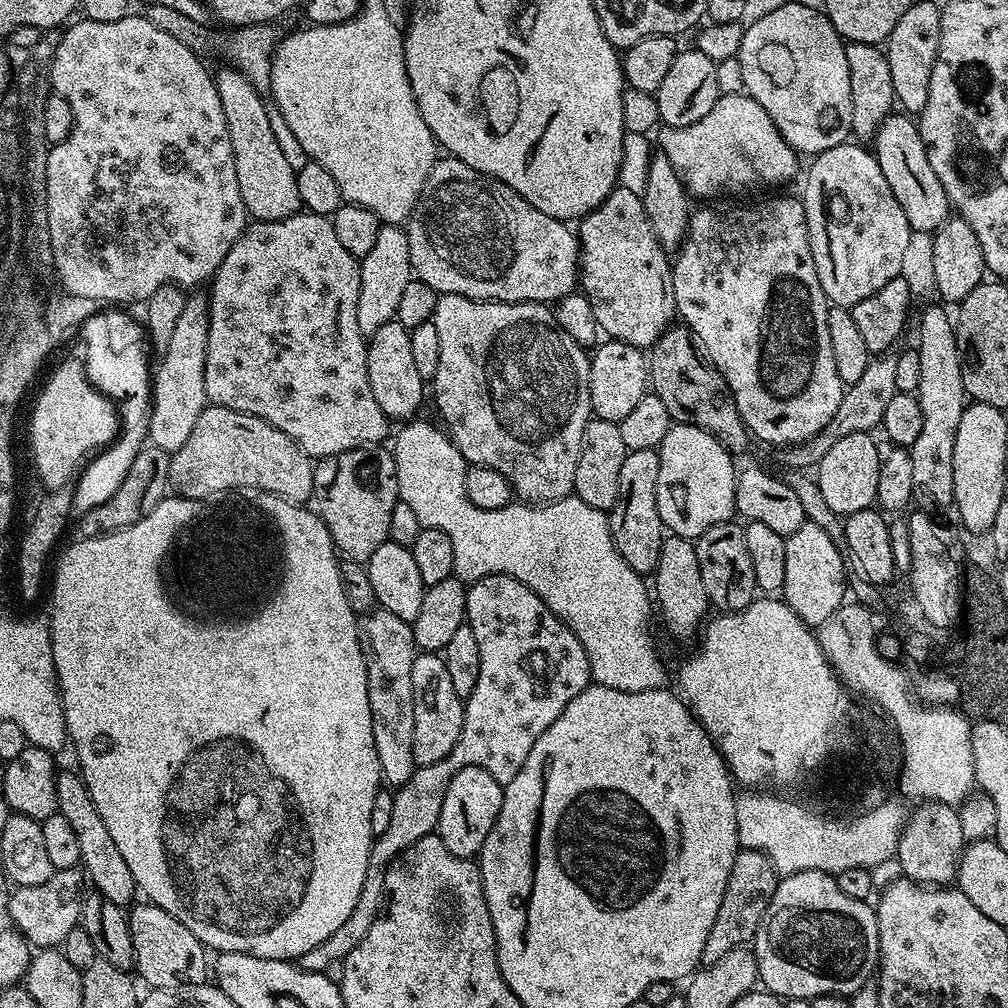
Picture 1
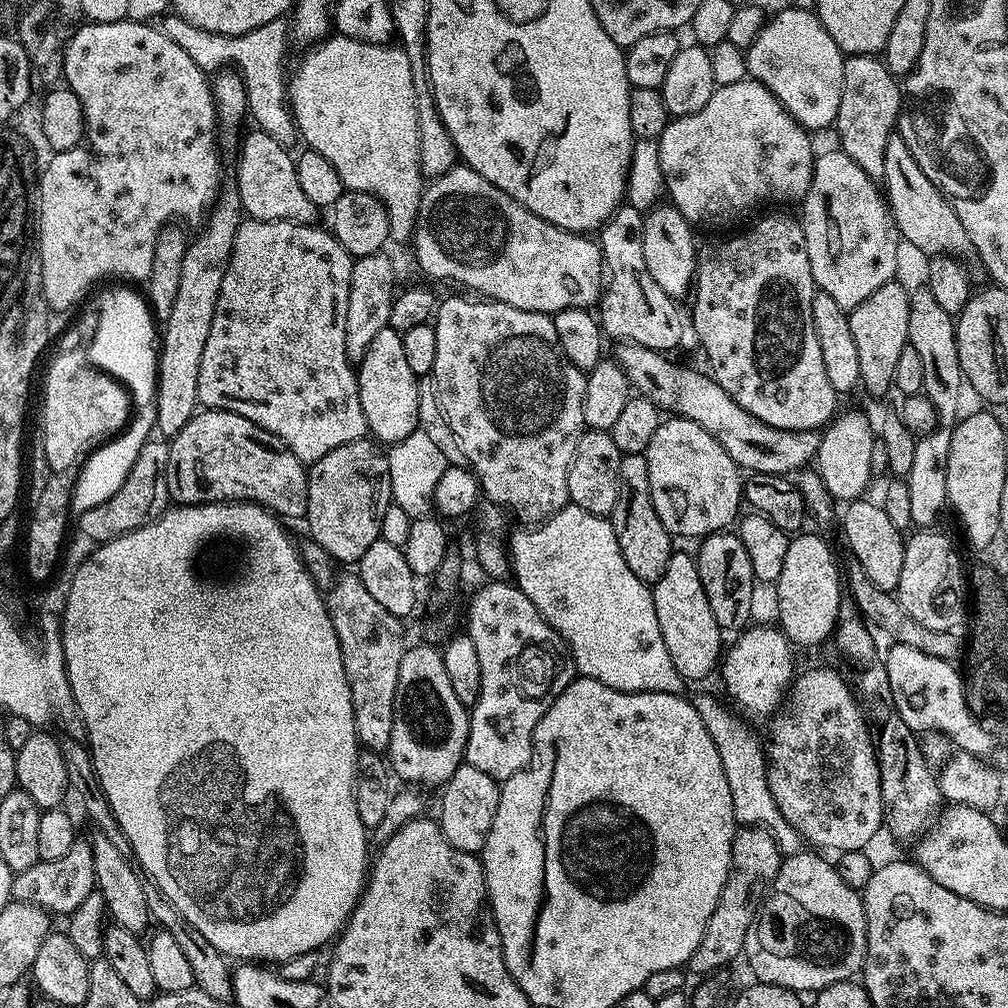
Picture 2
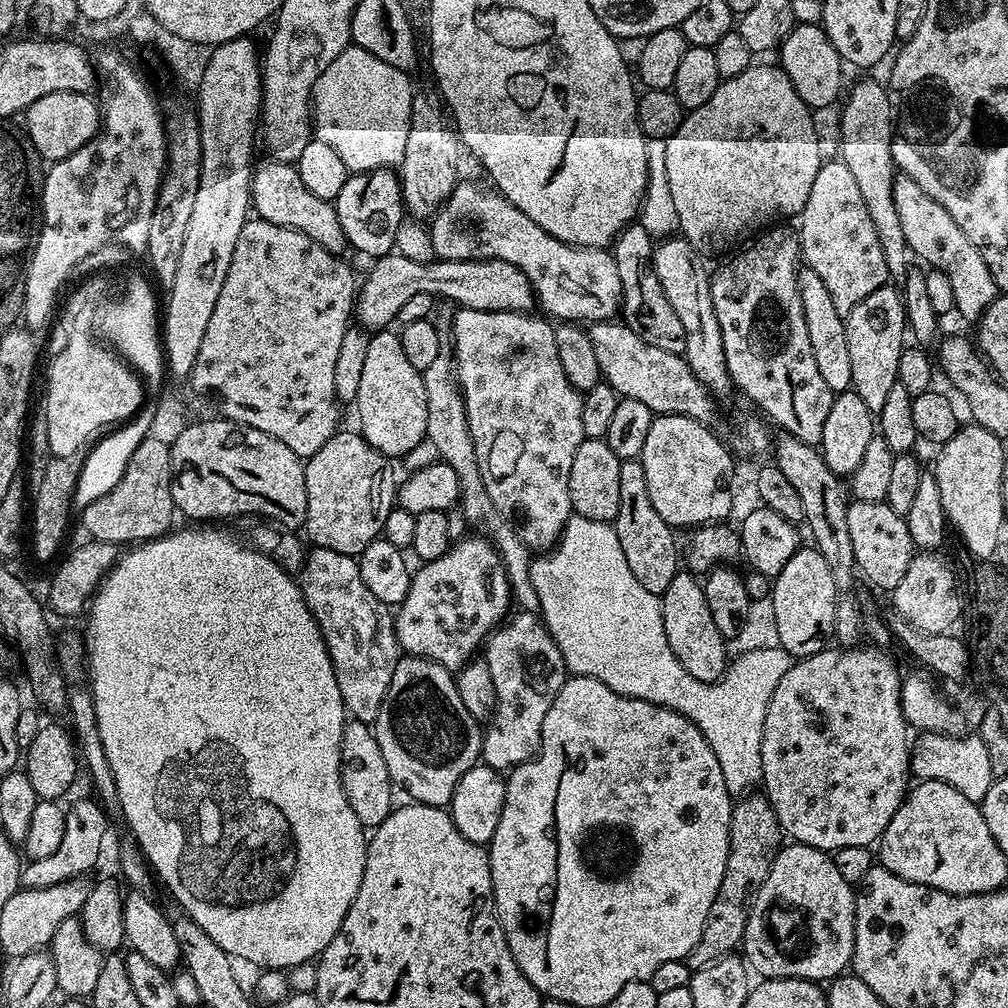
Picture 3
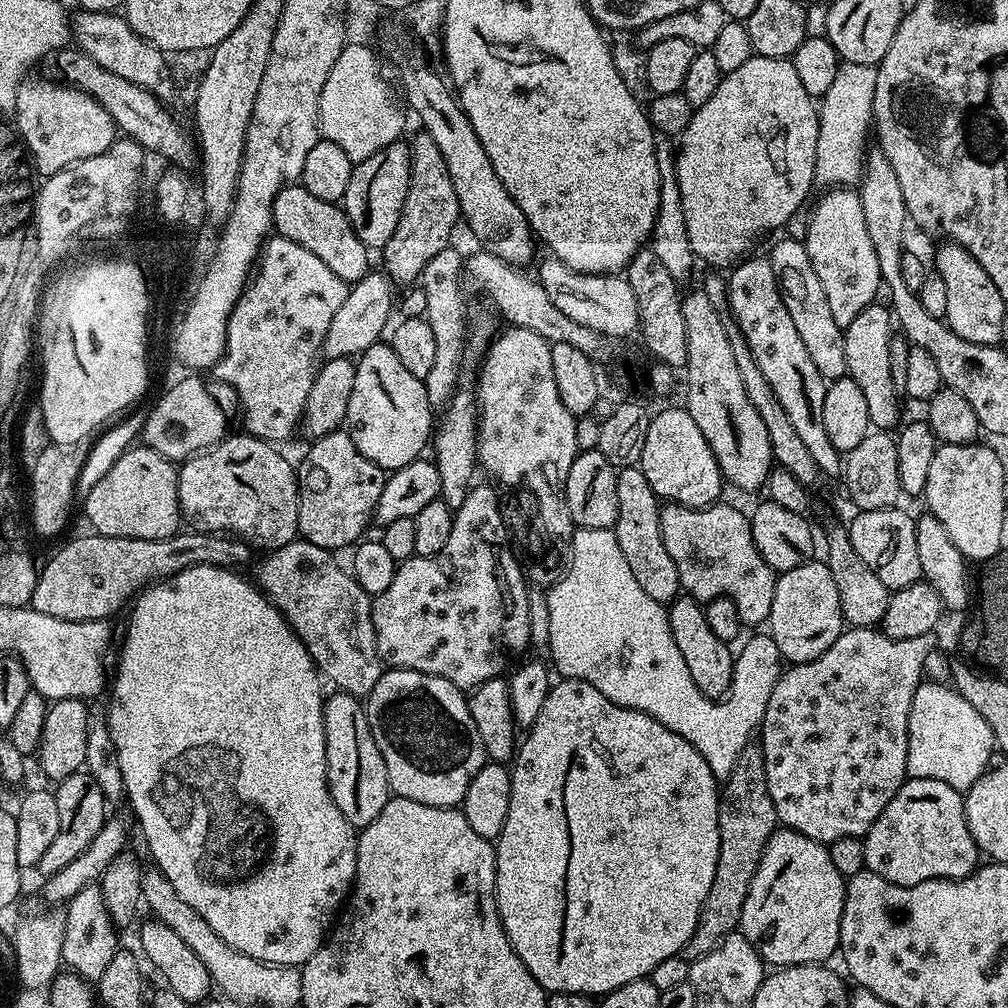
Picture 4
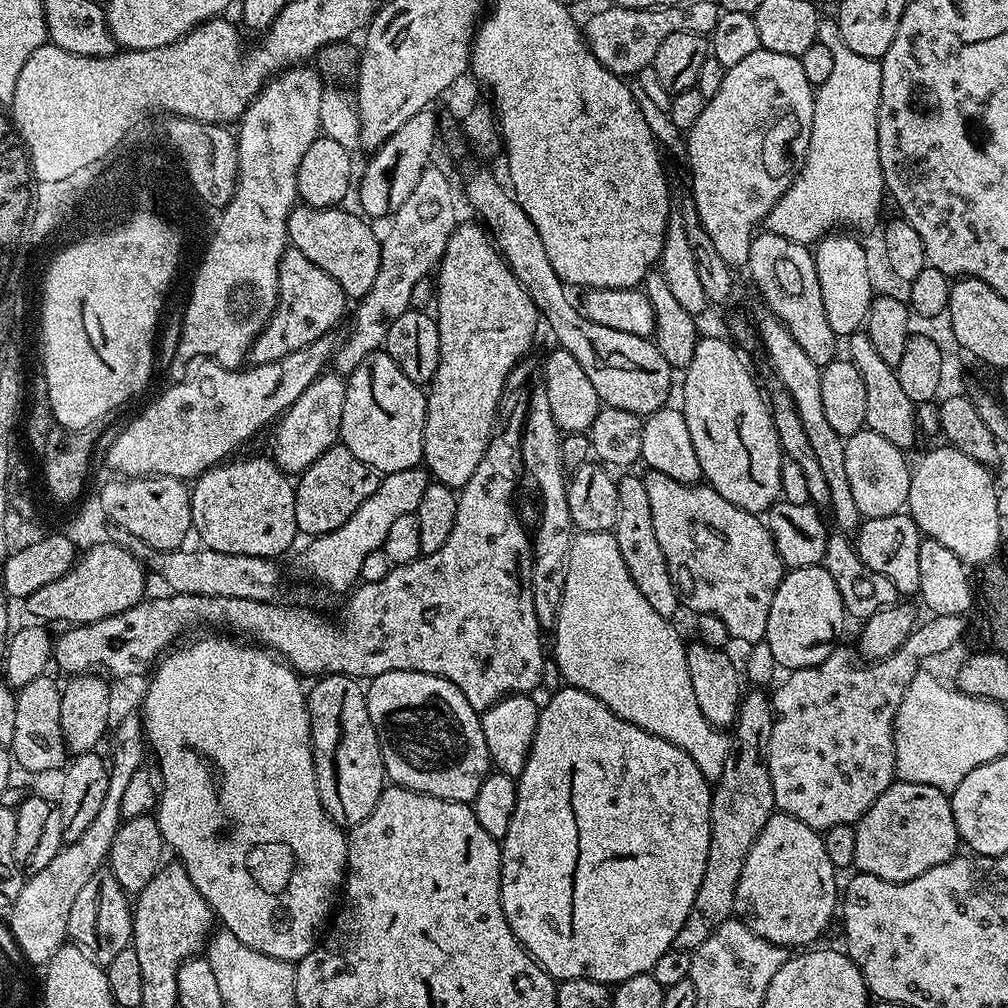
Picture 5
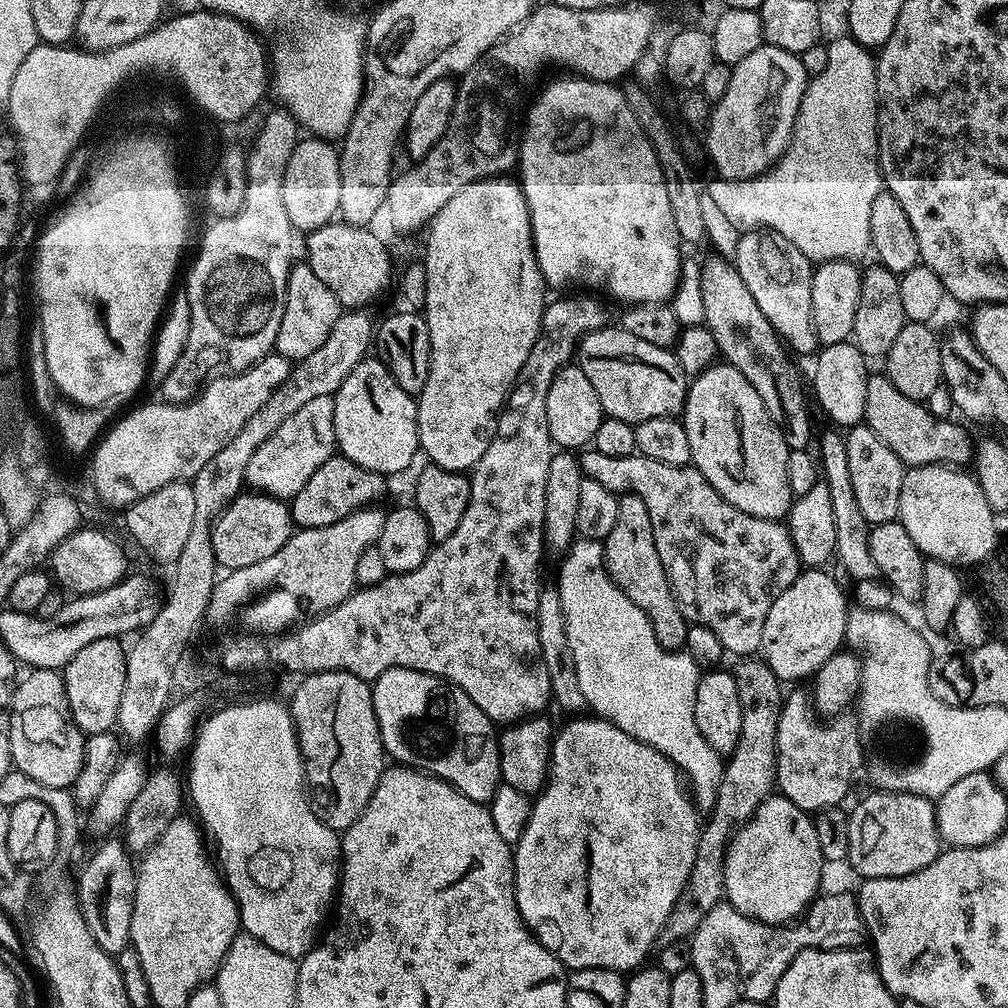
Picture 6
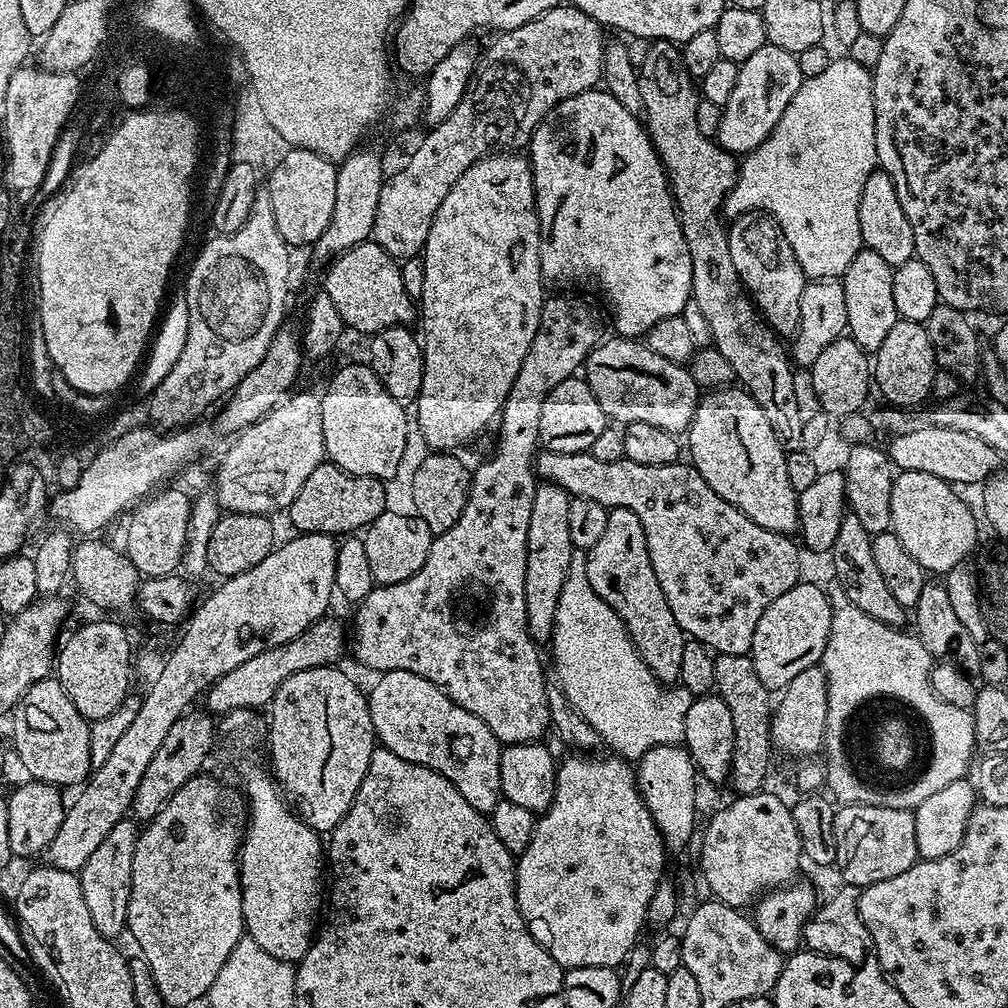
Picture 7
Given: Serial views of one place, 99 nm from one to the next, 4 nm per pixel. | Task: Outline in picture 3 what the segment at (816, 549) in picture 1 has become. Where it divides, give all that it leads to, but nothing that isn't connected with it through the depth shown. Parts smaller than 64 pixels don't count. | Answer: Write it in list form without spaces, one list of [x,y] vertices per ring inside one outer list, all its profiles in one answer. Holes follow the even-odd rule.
[[[800,547],[794,558],[790,558],[786,566],[782,566],[782,570],[770,584],[771,600],[770,614],[778,624],[780,646],[793,658],[812,656],[826,647],[835,626],[836,591],[830,566],[826,566],[826,558],[822,558],[815,547]]]

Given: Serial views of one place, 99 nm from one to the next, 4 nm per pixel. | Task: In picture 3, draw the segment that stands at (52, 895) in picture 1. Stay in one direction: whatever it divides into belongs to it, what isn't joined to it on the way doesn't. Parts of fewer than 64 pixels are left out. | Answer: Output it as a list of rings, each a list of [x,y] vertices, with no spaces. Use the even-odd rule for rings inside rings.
[[[95,799],[92,800],[76,800],[72,805],[67,805],[64,813],[66,834],[62,834],[58,850],[54,850],[54,854],[48,855],[47,858],[38,858],[21,867],[20,882],[23,887],[45,888],[89,875],[87,872],[99,862],[100,855],[104,852],[104,839],[108,836],[108,824],[110,825],[107,811]]]

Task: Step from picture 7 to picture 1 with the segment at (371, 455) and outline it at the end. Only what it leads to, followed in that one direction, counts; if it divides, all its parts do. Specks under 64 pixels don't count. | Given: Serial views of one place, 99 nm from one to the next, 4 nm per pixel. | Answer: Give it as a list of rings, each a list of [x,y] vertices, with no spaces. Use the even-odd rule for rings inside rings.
[[[396,320],[386,322],[367,341],[368,373],[370,390],[374,390],[374,399],[382,408],[382,414],[392,422],[404,422],[415,417],[420,403],[426,396],[426,381],[418,374],[410,350],[410,331],[403,328]]]

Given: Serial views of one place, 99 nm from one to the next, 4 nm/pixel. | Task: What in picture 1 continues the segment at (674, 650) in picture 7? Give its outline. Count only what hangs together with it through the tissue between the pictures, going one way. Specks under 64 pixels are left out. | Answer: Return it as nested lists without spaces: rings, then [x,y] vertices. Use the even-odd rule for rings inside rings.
[[[655,448],[629,451],[622,462],[622,471],[618,474],[618,498],[607,513],[608,525],[618,554],[626,558],[626,566],[630,566],[630,570],[641,574],[655,573],[666,535],[664,523],[658,514],[656,497],[659,461],[660,454]]]

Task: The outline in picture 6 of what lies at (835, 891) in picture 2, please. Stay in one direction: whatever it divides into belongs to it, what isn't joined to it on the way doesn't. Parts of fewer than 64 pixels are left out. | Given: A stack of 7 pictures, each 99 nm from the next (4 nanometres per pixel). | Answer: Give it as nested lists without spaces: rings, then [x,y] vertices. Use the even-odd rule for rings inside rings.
[[[773,794],[761,802],[758,810],[728,844],[728,854],[724,859],[724,900],[731,908],[738,910],[738,914],[746,914],[746,918],[761,920],[773,926],[784,926],[803,916],[809,904],[816,899],[821,891],[820,875],[824,867],[826,861],[818,846],[815,819],[794,806],[794,802],[785,796]]]

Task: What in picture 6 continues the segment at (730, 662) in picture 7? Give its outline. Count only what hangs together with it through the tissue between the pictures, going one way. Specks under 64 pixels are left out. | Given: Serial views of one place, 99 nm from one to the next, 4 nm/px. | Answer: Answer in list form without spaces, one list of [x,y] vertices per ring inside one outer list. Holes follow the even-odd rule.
[[[744,658],[734,668],[738,686],[738,702],[742,702],[742,732],[738,746],[727,757],[724,765],[724,781],[718,786],[718,798],[710,815],[703,821],[698,850],[694,858],[694,870],[690,870],[688,885],[684,887],[683,898],[670,910],[666,926],[658,934],[656,944],[660,948],[670,946],[679,940],[687,941],[694,934],[698,922],[714,910],[714,906],[724,900],[724,859],[728,854],[728,844],[758,806],[767,796],[773,795],[776,782],[776,735],[780,707],[784,696],[780,681],[770,670],[770,666],[760,658]]]

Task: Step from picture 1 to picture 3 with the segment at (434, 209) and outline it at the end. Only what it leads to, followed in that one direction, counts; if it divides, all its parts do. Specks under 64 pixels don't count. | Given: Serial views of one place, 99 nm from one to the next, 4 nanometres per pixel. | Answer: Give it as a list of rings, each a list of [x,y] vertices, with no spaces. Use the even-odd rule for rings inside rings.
[[[457,183],[450,198],[431,217],[430,235],[439,259],[501,260],[516,266],[536,293],[539,307],[544,307],[549,317],[557,316],[557,321],[611,320],[621,311],[622,282],[611,251],[576,248],[546,234],[506,197],[495,190],[487,192],[480,184]]]

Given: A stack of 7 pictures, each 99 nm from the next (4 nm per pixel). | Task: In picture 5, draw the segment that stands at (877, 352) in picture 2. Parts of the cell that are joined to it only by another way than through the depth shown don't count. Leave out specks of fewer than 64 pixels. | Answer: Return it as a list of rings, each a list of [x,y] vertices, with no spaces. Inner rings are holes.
[[[866,331],[855,332],[847,337],[847,355],[854,366],[862,374],[862,382],[866,382],[866,418],[864,419],[866,428],[876,434],[880,434],[894,446],[908,450],[918,437],[916,427],[916,405],[910,398],[906,398],[906,393],[902,391],[902,386],[898,386],[896,369],[878,356],[874,350],[874,345]]]

